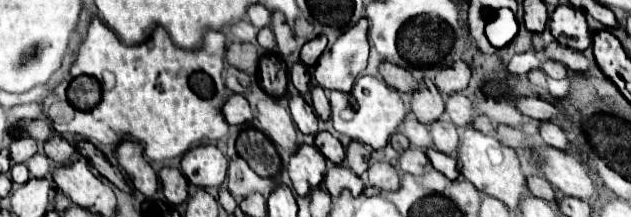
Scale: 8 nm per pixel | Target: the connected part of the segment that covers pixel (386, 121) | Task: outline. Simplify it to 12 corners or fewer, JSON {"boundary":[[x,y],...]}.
{"boundary":[[361,76],[331,92],[333,128],[383,148],[405,104],[383,80]]}

